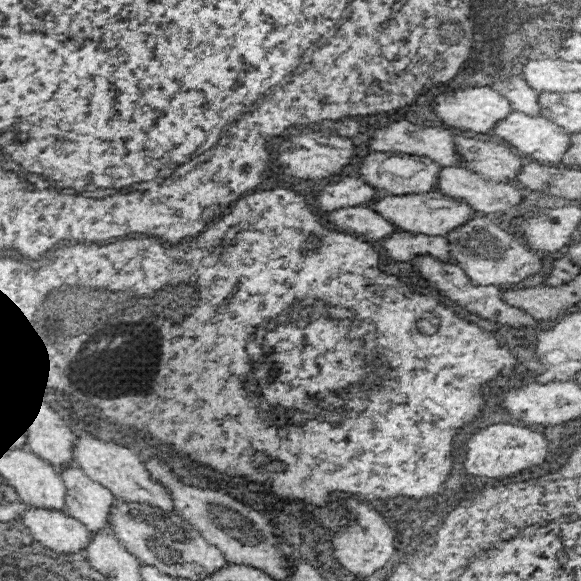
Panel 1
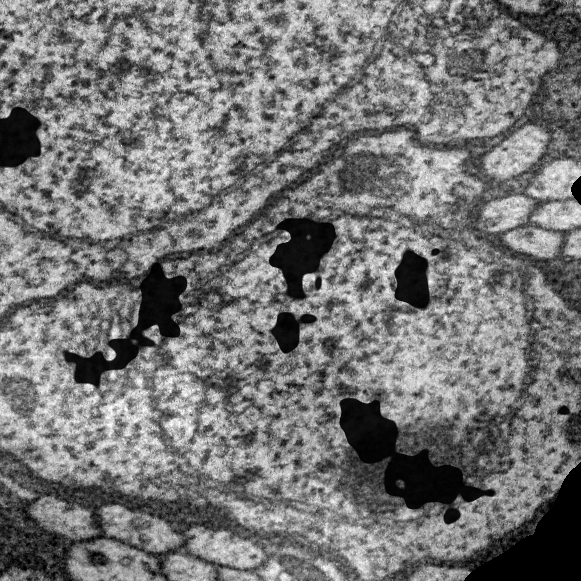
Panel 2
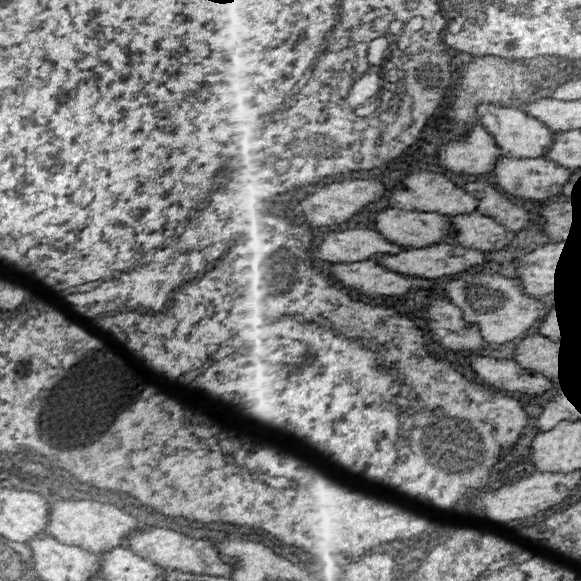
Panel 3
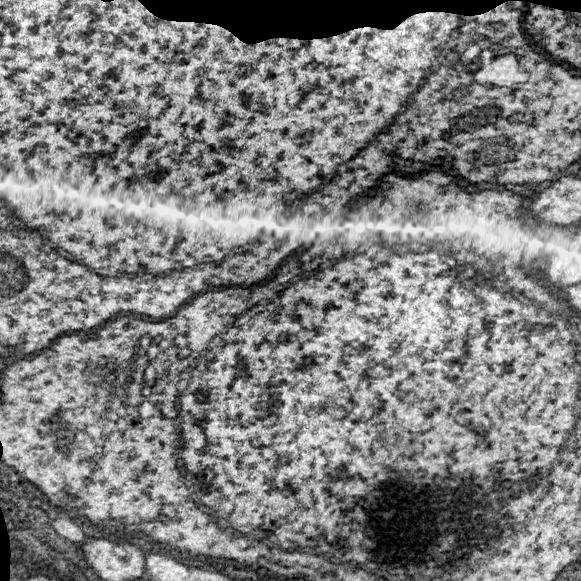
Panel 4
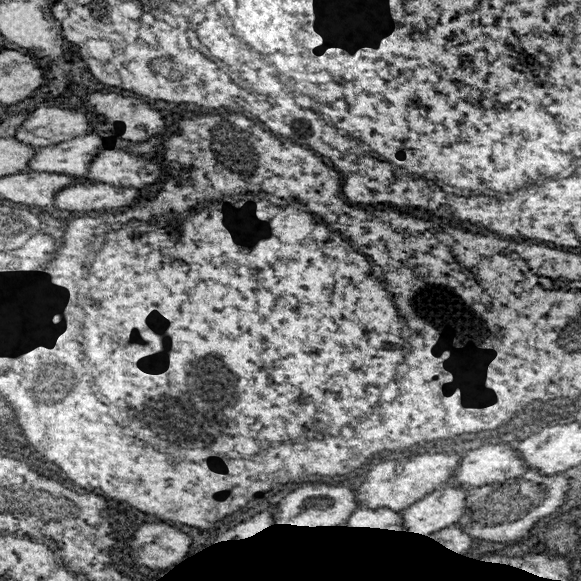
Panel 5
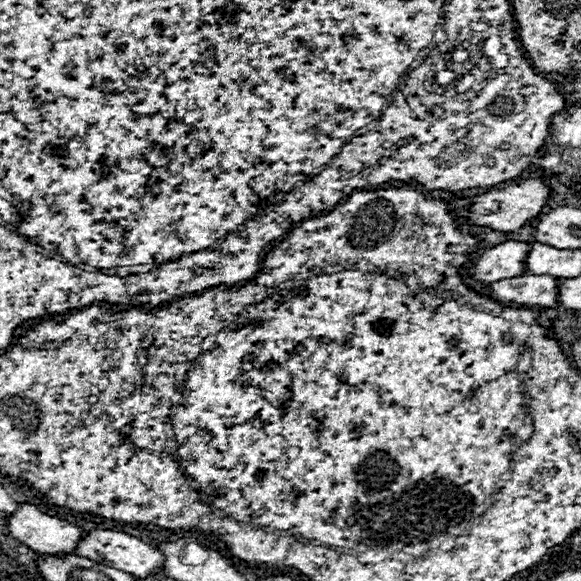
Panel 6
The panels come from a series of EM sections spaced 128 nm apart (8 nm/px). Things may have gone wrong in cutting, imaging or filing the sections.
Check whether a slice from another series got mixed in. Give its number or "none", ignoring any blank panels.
none

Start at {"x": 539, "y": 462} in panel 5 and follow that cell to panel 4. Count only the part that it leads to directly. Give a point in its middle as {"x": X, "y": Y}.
{"x": 117, "y": 563}

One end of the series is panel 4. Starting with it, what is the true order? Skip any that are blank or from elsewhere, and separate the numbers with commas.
4, 2, 6, 5, 3, 1

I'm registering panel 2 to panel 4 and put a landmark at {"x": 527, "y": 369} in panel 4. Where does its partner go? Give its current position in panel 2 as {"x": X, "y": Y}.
{"x": 492, "y": 316}

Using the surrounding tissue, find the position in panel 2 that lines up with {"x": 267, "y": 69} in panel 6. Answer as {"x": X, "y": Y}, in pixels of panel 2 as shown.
{"x": 241, "y": 30}

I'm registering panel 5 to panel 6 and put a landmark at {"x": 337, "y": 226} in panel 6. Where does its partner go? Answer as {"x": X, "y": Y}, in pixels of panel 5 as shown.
{"x": 261, "y": 143}

